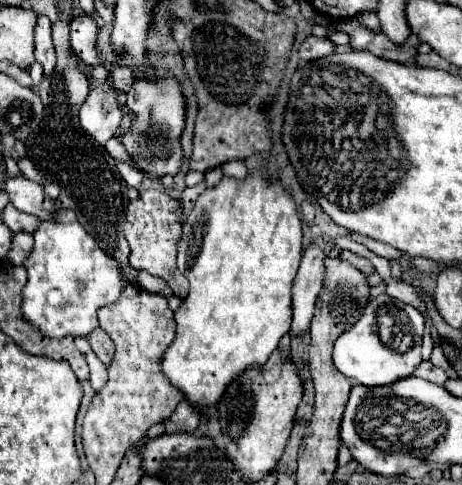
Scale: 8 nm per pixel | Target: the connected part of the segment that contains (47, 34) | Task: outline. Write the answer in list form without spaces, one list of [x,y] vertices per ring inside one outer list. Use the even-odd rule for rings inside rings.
[[[39,17],[35,25],[35,61],[39,61],[49,77],[55,69],[55,51],[51,39],[51,21],[49,17]]]

